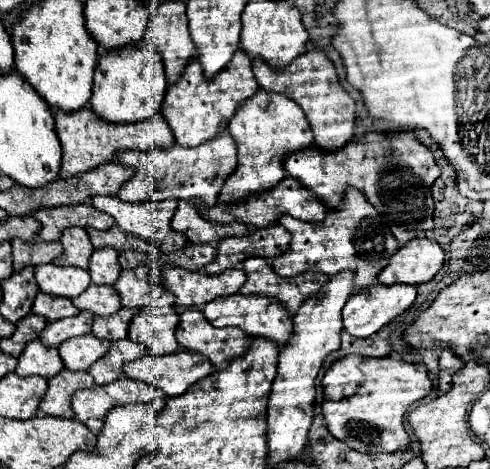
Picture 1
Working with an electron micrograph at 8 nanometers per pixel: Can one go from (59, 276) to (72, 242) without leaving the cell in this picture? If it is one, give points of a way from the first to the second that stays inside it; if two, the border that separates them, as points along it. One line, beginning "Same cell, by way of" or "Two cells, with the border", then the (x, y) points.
Two cells, with the border (52, 263), (61, 266), (72, 266), (88, 270)

